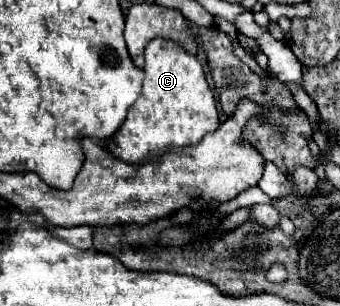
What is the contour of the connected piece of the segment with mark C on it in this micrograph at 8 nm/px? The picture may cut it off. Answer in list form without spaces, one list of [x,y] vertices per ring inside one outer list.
[[[153,39],[145,47],[145,79],[139,101],[129,109],[123,125],[103,141],[105,149],[125,163],[145,163],[163,157],[171,147],[197,145],[205,133],[219,127],[215,97],[201,63],[183,53],[171,39]]]

